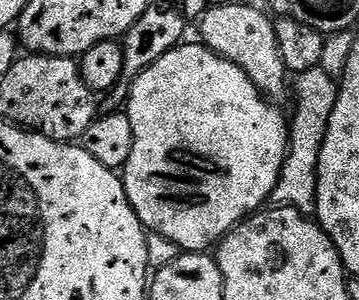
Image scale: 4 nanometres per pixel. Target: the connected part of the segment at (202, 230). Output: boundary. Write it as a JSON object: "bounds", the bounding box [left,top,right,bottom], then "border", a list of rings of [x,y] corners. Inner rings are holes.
{"bounds":[121,42,291,252],"border":[[[183,42],[168,54],[164,54],[164,58],[148,66],[148,70],[140,73],[130,84],[130,99],[127,100],[124,111],[126,117],[132,122],[134,145],[132,158],[128,158],[121,178],[130,199],[130,205],[134,207],[134,213],[140,218],[143,228],[168,238],[168,242],[176,242],[176,246],[182,252],[206,252],[213,249],[237,224],[241,224],[247,216],[253,216],[271,199],[274,187],[281,177],[282,167],[285,166],[287,152],[290,150],[291,125],[288,123],[287,113],[285,116],[274,105],[277,103],[267,99],[252,82],[252,78],[248,78],[243,68],[236,66],[231,60],[225,60],[223,56],[216,55],[212,49],[201,42],[190,43]]]}

